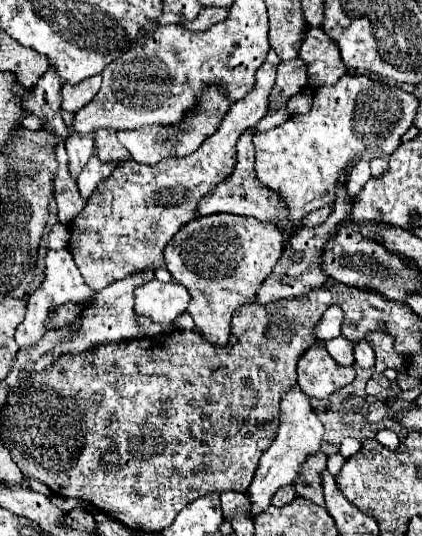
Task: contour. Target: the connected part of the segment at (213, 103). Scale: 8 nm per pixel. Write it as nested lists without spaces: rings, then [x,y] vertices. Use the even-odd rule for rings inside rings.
[[[209,85],[205,87],[205,93],[197,103],[197,109],[193,109],[193,113],[185,117],[185,121],[181,123],[183,127],[165,129],[163,125],[149,125],[149,129],[121,131],[117,133],[117,139],[131,153],[133,161],[155,165],[167,157],[185,157],[185,153],[193,153],[209,135],[217,131],[217,125],[221,125],[221,117],[225,117],[227,111],[229,111],[229,101],[223,93],[219,93],[219,85]]]

